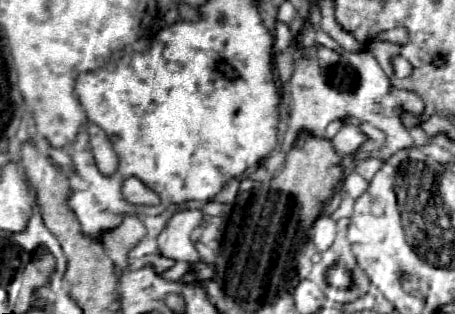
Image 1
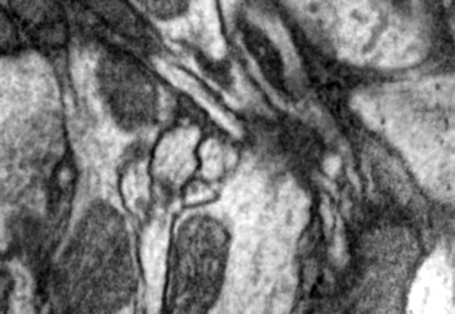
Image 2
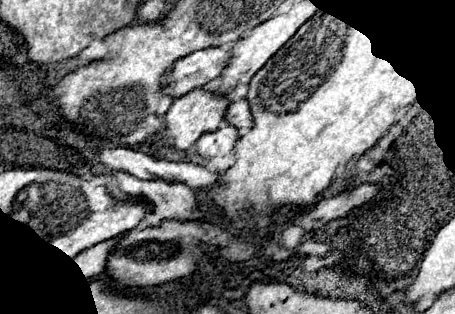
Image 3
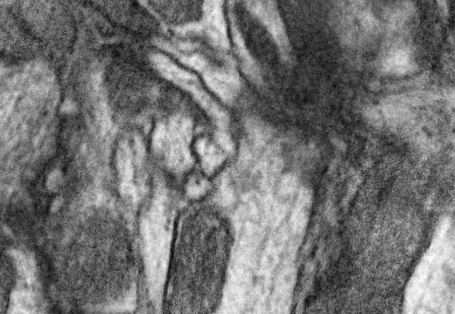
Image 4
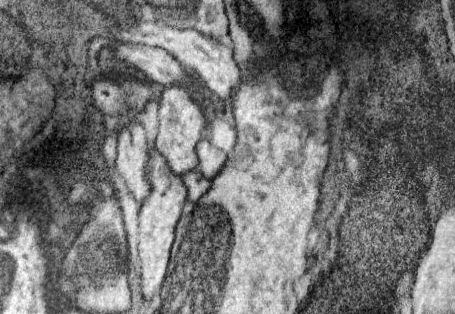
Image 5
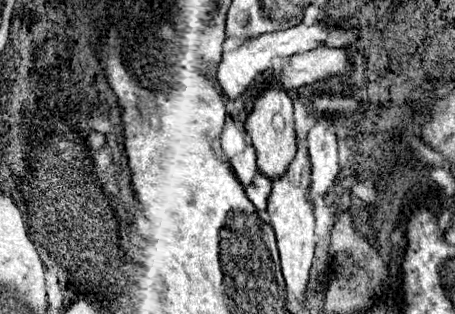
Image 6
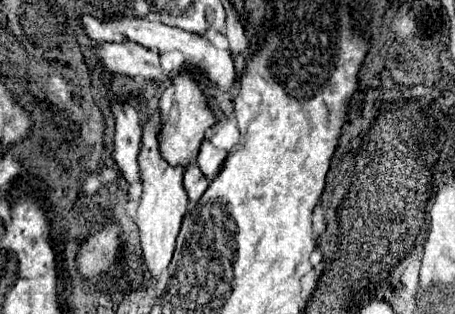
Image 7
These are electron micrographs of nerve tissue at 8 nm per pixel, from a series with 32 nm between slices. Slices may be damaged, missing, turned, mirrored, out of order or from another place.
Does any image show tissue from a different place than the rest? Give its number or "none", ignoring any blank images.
1

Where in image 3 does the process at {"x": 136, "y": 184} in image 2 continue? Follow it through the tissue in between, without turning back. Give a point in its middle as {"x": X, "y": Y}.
{"x": 198, "y": 69}

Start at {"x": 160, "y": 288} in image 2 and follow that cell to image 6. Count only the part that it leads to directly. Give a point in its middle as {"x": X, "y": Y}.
{"x": 291, "y": 217}

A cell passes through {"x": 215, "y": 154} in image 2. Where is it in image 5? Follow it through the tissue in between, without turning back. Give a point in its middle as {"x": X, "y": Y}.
{"x": 212, "y": 160}

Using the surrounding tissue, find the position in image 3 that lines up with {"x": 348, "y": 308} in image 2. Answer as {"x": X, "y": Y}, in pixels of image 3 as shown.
{"x": 421, "y": 170}

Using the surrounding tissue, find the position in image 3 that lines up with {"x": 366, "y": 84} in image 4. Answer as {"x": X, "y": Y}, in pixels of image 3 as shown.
{"x": 240, "y": 313}

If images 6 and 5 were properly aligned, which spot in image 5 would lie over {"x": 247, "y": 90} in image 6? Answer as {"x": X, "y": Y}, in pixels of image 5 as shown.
{"x": 206, "y": 85}

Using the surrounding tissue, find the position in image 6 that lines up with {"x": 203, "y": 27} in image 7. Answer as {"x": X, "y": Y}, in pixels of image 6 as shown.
{"x": 251, "y": 30}

